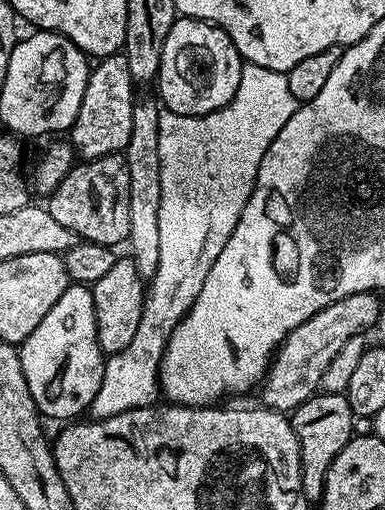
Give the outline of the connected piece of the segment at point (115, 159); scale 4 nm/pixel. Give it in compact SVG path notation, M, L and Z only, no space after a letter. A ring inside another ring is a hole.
M120 153L81 160L48 195L47 209L63 228L71 228L78 239L104 246L120 247L129 237L127 164Z

